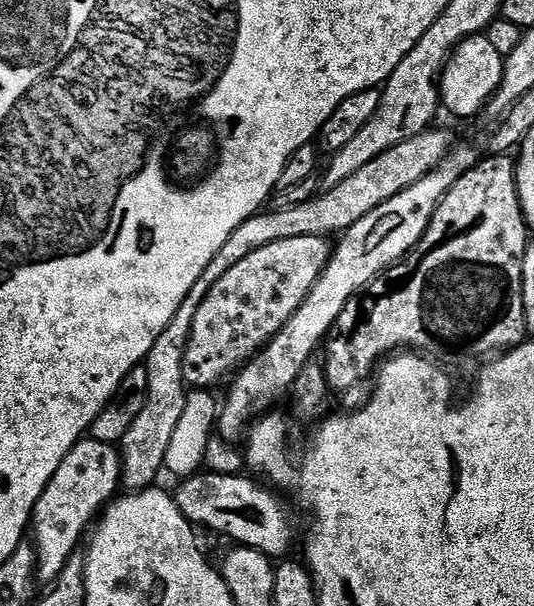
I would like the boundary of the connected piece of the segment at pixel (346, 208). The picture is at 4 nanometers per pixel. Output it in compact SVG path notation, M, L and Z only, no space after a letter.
M432 127L413 139L405 139L405 143L397 143L397 147L389 147L389 151L365 163L365 167L358 169L354 175L349 175L349 179L341 179L337 187L324 188L305 203L254 213L249 219L245 219L245 223L241 223L241 227L237 227L237 231L233 231L233 235L229 235L229 239L214 257L213 262L209 263L201 278L190 288L189 295L182 300L177 314L173 315L168 326L161 331L144 361L147 395L142 398L138 406L137 419L133 419L133 424L129 426L129 431L121 443L123 458L121 485L124 490L150 489L158 482L155 480L159 477L159 469L161 473L165 466L165 455L169 455L169 442L173 440L173 435L177 431L177 423L181 423L181 415L185 415L189 386L183 379L184 351L187 350L191 339L193 320L201 303L204 302L205 295L217 280L230 268L237 267L237 263L241 263L245 255L253 255L253 251L269 243L277 243L281 239L330 238L331 233L343 234L353 227L353 223L361 223L361 219L365 219L369 211L381 207L381 203L389 203L393 195L401 195L405 187L413 187L417 179L429 175L429 171L433 171L441 164L452 148L450 135L443 129Z

